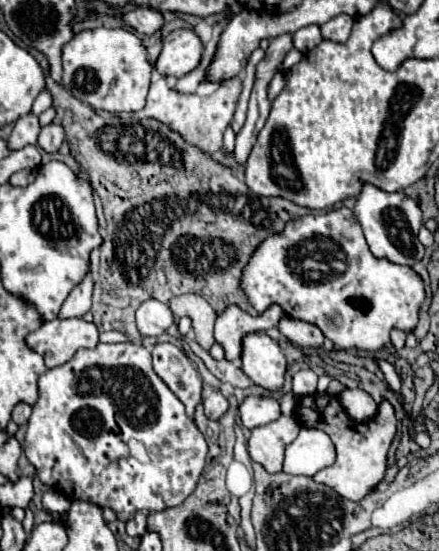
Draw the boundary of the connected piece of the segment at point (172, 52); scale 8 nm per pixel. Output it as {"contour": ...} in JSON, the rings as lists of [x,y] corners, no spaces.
{"contour":[[[191,28],[173,30],[163,38],[161,52],[155,60],[155,68],[163,76],[185,76],[201,62],[203,42]]]}

